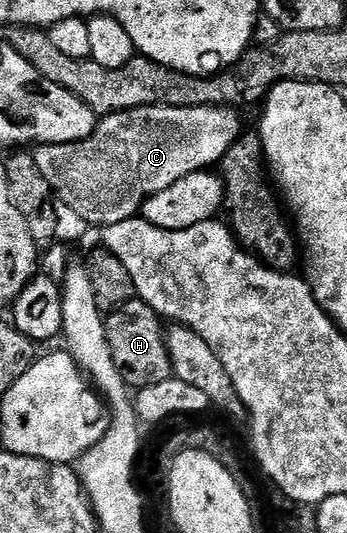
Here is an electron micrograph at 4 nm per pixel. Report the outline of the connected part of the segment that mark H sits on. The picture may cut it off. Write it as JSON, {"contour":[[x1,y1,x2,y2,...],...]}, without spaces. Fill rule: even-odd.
{"contour":[[134,298,105,316,105,337,107,346,111,346,111,358,115,358,115,366,130,389,159,386,159,382,174,379,171,358,167,354,166,331,162,317,140,298]]}

